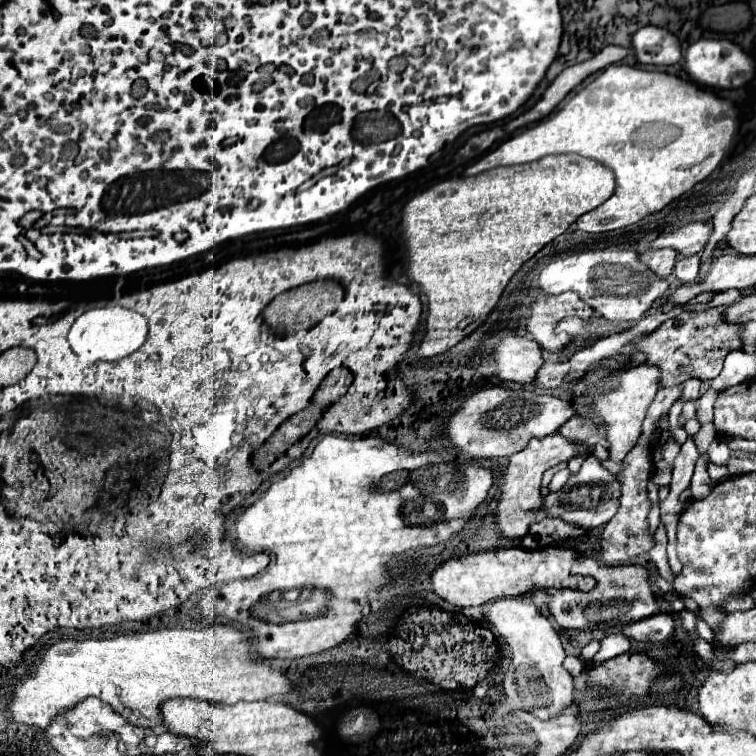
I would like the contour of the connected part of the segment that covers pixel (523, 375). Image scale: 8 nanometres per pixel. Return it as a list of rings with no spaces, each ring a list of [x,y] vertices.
[[[507,335],[497,343],[493,361],[497,367],[497,379],[513,381],[519,385],[531,383],[545,363],[541,347],[535,341],[519,335]]]

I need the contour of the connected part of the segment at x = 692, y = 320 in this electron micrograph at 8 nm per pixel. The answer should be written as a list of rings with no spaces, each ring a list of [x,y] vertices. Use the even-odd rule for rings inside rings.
[[[715,307],[703,313],[683,313],[637,341],[637,351],[647,357],[649,365],[655,365],[661,371],[661,387],[679,385],[689,377],[715,379],[723,369],[725,355],[731,349],[741,349],[739,327],[727,325],[723,317],[719,317],[723,309],[725,307]]]

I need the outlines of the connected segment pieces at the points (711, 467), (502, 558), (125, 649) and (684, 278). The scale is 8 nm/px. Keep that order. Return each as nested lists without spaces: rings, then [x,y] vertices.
[[[711,462],[708,464],[707,471],[713,484],[721,483],[730,477],[726,466],[715,465]]]
[[[491,549],[447,559],[431,573],[431,585],[435,595],[439,595],[443,601],[455,607],[471,607],[497,597],[515,597],[531,587],[575,587],[575,575],[571,575],[573,561],[573,549]]]
[[[211,625],[205,629],[161,629],[119,635],[111,639],[63,637],[49,645],[47,653],[43,655],[43,661],[33,669],[33,673],[17,679],[5,713],[11,721],[37,725],[43,729],[49,725],[51,717],[59,713],[59,709],[69,709],[85,697],[97,697],[103,703],[111,705],[113,711],[119,713],[125,721],[137,727],[153,729],[161,725],[159,705],[171,697],[191,697],[223,705],[235,705],[237,701],[259,701],[271,695],[287,693],[291,689],[289,679],[283,677],[277,669],[253,661],[247,637],[247,633],[241,633],[229,625]]]
[[[693,255],[693,257],[685,257],[685,259],[679,259],[675,263],[675,269],[673,269],[673,275],[681,281],[681,283],[691,283],[697,279],[697,273],[699,273],[699,255]]]

